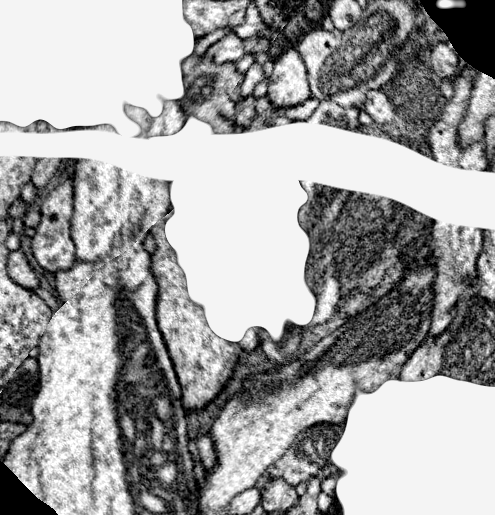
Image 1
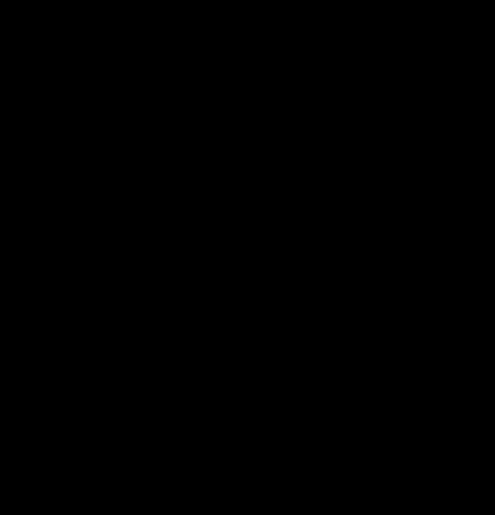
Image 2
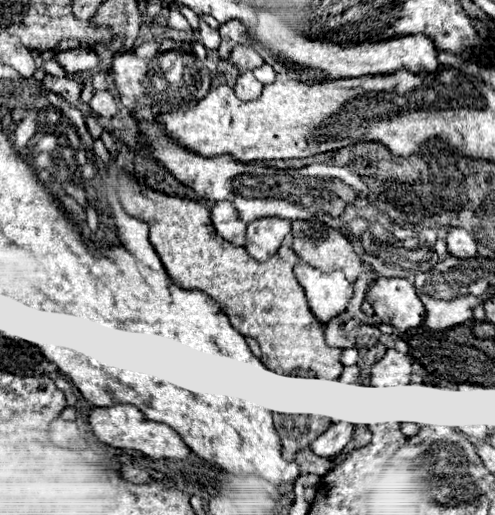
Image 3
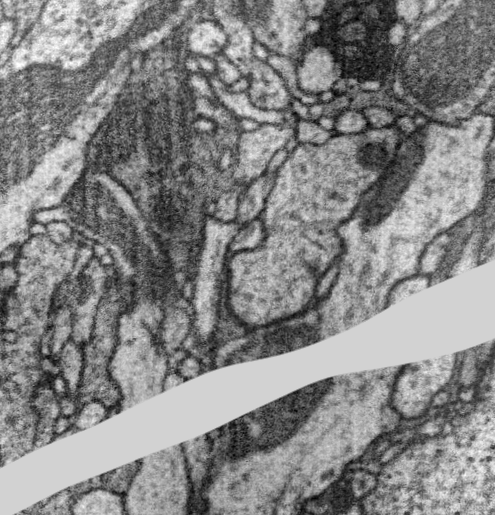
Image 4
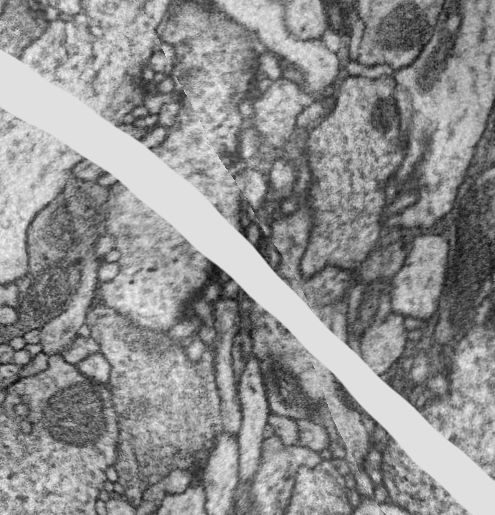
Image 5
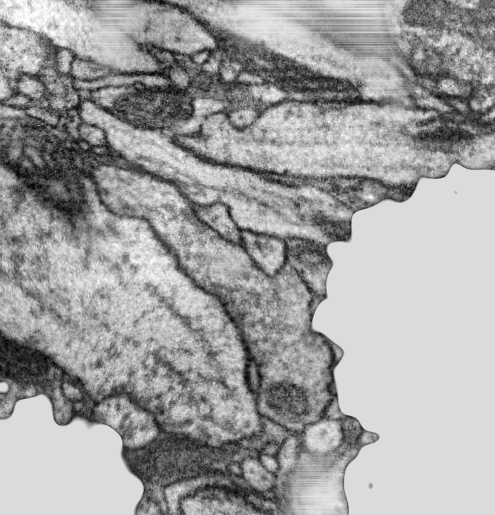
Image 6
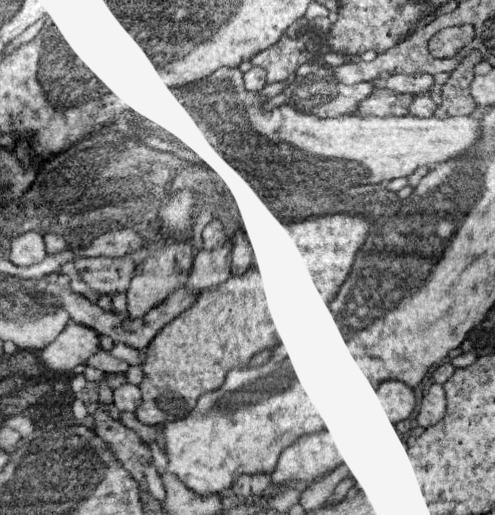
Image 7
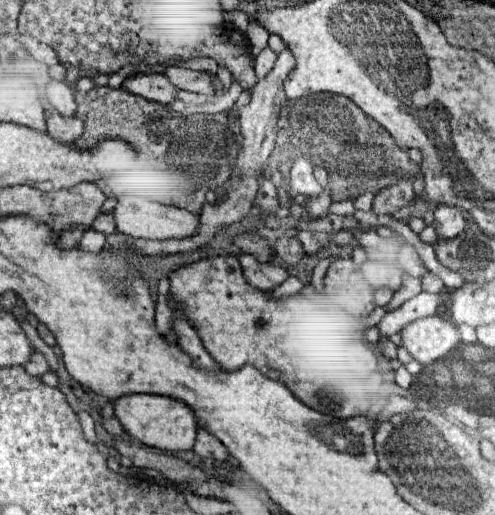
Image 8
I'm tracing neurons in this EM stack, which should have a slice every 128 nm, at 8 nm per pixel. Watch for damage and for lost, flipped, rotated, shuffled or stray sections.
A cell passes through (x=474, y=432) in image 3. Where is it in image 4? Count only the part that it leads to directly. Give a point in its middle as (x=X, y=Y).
(x=407, y=8)

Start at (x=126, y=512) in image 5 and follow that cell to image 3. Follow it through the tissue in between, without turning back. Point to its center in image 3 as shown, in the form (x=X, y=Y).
(x=103, y=103)

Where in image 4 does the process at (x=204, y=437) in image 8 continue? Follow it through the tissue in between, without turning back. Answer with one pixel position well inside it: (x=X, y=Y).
(x=431, y=259)

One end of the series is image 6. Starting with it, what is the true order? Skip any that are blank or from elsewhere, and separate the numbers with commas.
6, 3, 1, 7, 4, 8, 5

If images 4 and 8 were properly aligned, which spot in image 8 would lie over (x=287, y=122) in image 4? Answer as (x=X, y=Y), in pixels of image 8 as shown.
(x=362, y=308)

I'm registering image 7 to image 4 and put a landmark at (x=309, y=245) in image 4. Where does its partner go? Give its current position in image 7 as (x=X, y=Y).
(x=247, y=340)

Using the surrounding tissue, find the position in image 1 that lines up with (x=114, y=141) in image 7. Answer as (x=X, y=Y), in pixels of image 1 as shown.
(x=408, y=298)

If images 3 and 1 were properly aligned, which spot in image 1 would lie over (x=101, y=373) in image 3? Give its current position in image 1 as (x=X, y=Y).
(x=68, y=321)

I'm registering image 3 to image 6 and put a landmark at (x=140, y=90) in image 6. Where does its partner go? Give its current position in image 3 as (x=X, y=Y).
(x=154, y=55)

